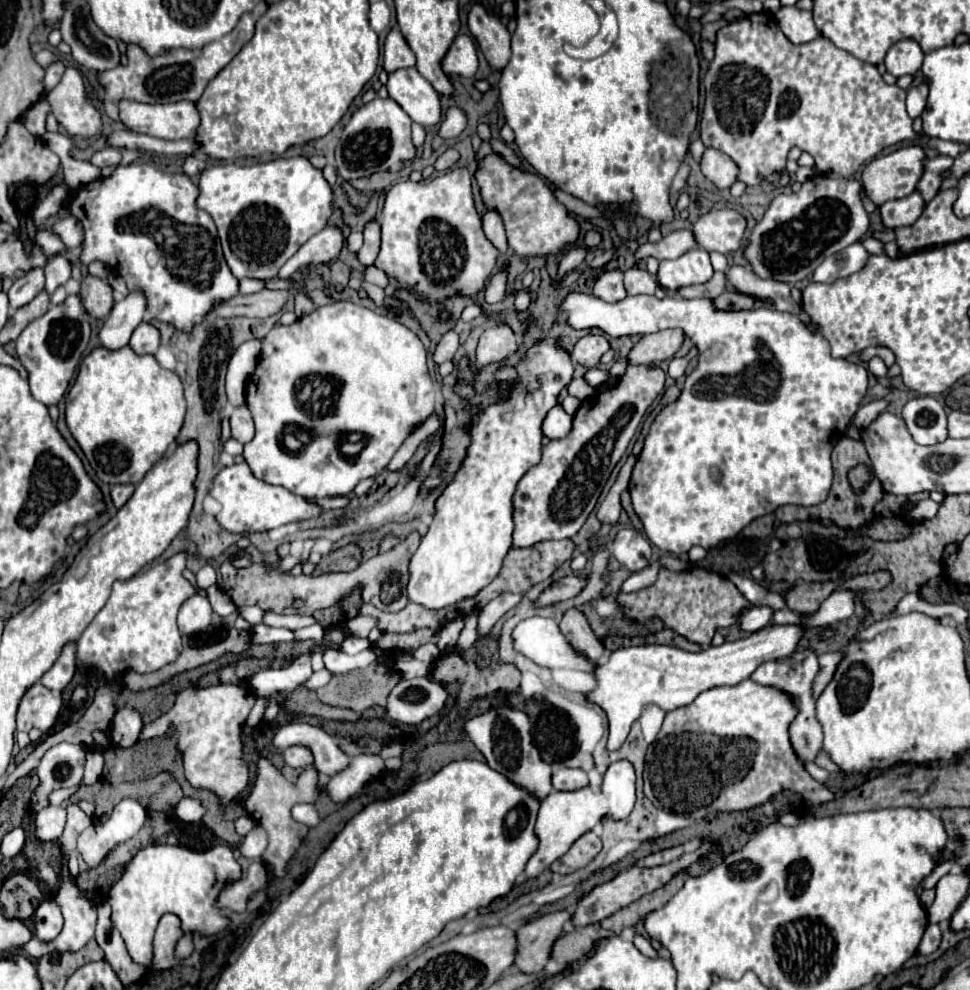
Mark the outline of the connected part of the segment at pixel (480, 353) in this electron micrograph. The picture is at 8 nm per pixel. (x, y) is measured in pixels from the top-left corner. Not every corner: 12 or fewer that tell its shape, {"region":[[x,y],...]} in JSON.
{"region":[[509,325],[483,331],[477,363],[503,361],[517,351],[517,337]]}

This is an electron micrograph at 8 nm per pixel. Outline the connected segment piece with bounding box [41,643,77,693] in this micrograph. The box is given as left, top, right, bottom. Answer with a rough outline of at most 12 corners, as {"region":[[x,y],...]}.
{"region":[[67,643],[41,683],[61,693],[75,675],[75,643]]}

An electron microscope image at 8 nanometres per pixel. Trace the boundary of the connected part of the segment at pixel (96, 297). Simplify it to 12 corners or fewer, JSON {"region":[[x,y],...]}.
{"region":[[83,277],[79,297],[95,319],[113,307],[111,285]]}

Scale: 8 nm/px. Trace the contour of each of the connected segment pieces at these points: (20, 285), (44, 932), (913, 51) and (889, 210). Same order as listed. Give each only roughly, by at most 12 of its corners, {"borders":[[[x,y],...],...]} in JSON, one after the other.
{"borders":[[[43,269],[15,279],[7,291],[9,307],[19,309],[45,285]],[[55,901],[35,911],[35,937],[53,941],[63,927]],[[897,41],[885,57],[893,77],[915,75],[923,63],[921,47]],[[919,191],[881,205],[887,229],[913,225],[923,213]]]}

